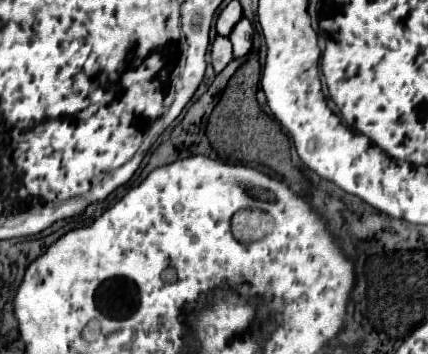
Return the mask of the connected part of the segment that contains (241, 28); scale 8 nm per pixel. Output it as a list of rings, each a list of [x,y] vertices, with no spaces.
[[[241,18],[235,26],[235,30],[229,36],[231,44],[233,44],[233,56],[235,58],[243,58],[251,52],[253,48],[253,26],[247,18]]]

